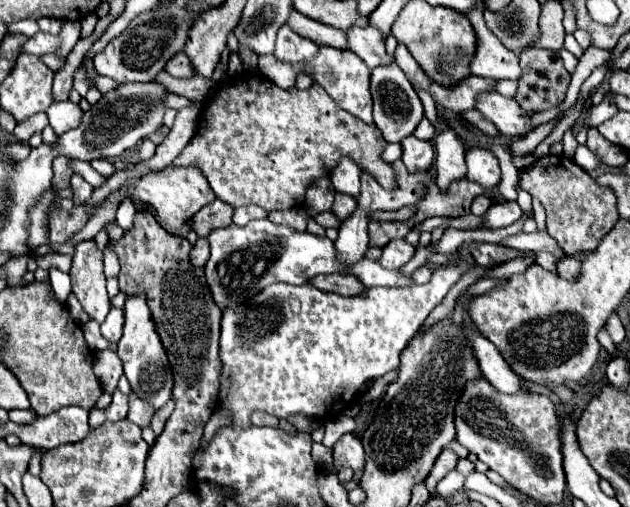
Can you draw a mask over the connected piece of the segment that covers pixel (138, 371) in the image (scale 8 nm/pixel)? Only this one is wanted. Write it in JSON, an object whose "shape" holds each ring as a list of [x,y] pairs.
{"shape":[[[131,295],[127,297],[123,305],[125,325],[123,325],[123,337],[119,341],[119,359],[123,361],[123,371],[131,383],[131,389],[143,399],[149,401],[155,409],[161,409],[173,391],[173,371],[165,363],[165,347],[159,339],[159,333],[155,329],[155,323],[151,319],[151,311],[147,305],[145,295]]]}

